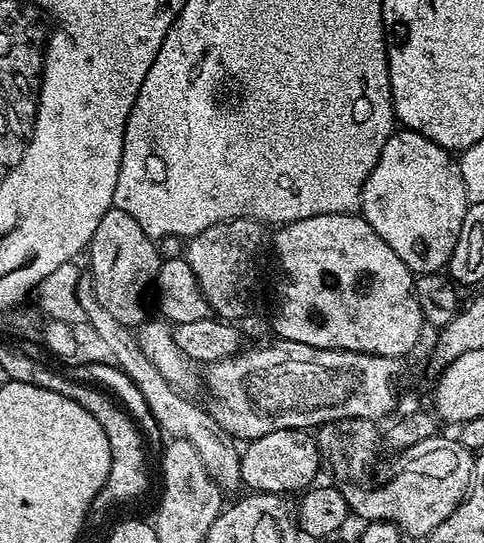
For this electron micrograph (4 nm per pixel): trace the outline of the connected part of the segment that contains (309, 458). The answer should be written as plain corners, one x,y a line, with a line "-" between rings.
279,429
252,440
246,447
240,452
242,484
257,493
304,492
314,482
317,470
323,467
316,438
308,430

